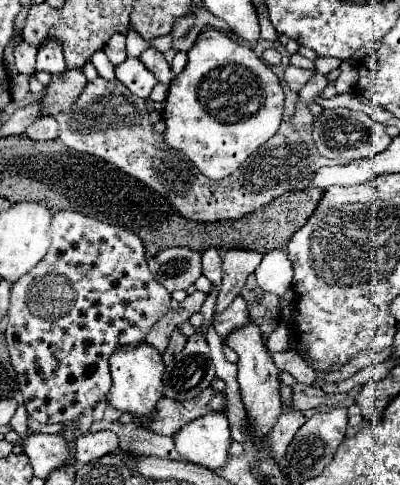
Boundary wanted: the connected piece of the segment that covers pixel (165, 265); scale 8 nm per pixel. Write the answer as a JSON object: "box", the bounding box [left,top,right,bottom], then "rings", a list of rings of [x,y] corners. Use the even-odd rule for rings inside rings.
{"box":[148,248,200,292],"rings":[[[166,248],[148,260],[152,278],[168,292],[186,290],[200,272],[200,252],[190,248]]]}

